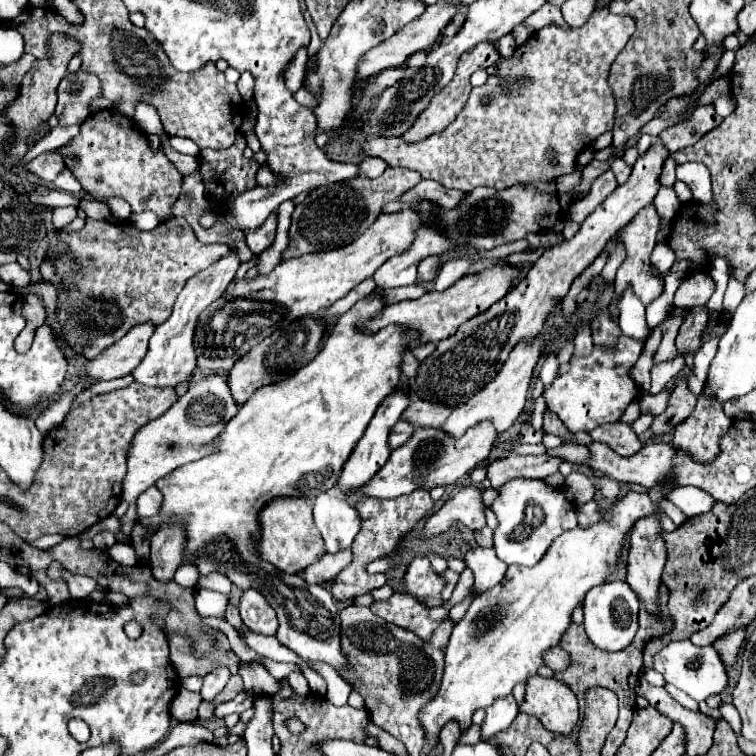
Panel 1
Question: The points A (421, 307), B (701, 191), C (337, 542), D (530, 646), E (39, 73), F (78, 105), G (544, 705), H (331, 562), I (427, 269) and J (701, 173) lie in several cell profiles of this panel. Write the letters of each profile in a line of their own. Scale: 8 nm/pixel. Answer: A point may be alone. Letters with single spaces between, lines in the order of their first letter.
A
B J
C
D
E
F
G
H
I

